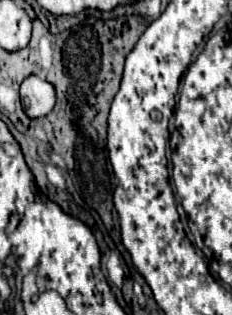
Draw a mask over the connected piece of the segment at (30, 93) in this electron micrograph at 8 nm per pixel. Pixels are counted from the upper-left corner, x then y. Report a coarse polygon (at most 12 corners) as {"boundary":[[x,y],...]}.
{"boundary":[[39,76],[21,84],[21,104],[29,118],[47,116],[55,88]]}

